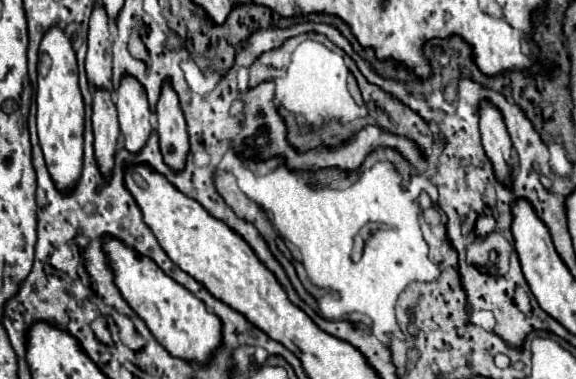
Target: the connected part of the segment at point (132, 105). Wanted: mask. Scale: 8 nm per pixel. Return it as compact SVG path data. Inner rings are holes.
M123 75L115 93L125 149L139 151L151 135L151 107L147 101L147 93L143 85L131 75Z

